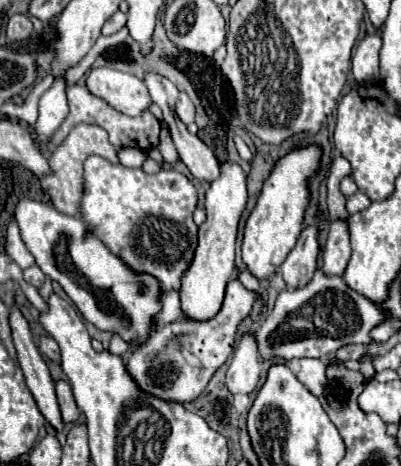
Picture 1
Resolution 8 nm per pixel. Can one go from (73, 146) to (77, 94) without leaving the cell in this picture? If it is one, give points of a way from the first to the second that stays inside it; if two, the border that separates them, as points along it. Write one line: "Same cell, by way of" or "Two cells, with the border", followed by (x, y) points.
Two cells, with the border (51, 149), (61, 144), (65, 140), (65, 136), (68, 136), (69, 132), (77, 124), (87, 123), (102, 127), (108, 133), (110, 143), (117, 150)

